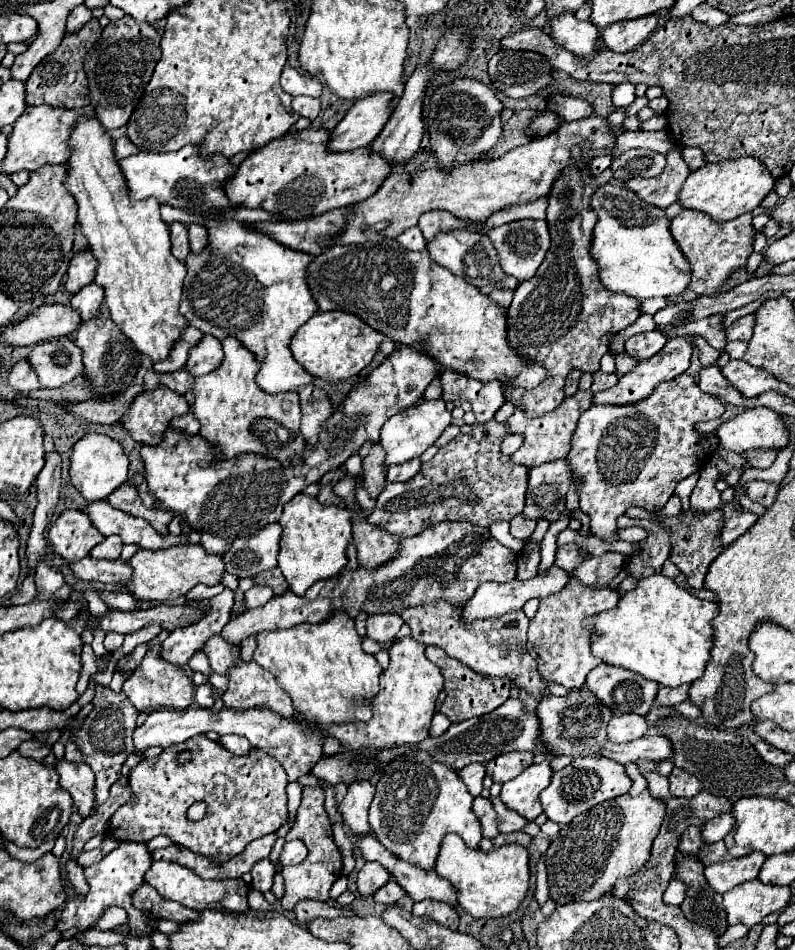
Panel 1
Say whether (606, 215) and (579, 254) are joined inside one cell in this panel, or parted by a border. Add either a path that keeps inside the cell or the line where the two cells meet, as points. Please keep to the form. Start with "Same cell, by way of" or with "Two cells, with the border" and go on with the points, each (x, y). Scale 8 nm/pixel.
Two cells, with the border (596, 185), (589, 204), (597, 215), (597, 223), (593, 228), (590, 255), (597, 265), (599, 280), (601, 280), (603, 286), (608, 291), (618, 293)

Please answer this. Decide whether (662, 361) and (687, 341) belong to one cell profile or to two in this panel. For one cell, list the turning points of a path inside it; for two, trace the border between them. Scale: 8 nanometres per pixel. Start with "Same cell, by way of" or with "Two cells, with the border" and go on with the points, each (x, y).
Same cell, by way of (665, 362)

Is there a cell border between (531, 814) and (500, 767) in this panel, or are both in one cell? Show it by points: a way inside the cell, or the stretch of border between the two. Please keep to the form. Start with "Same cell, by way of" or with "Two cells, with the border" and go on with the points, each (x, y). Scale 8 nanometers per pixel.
Two cells, with the border (502, 785), (509, 780), (513, 780), (525, 768), (534, 764)

